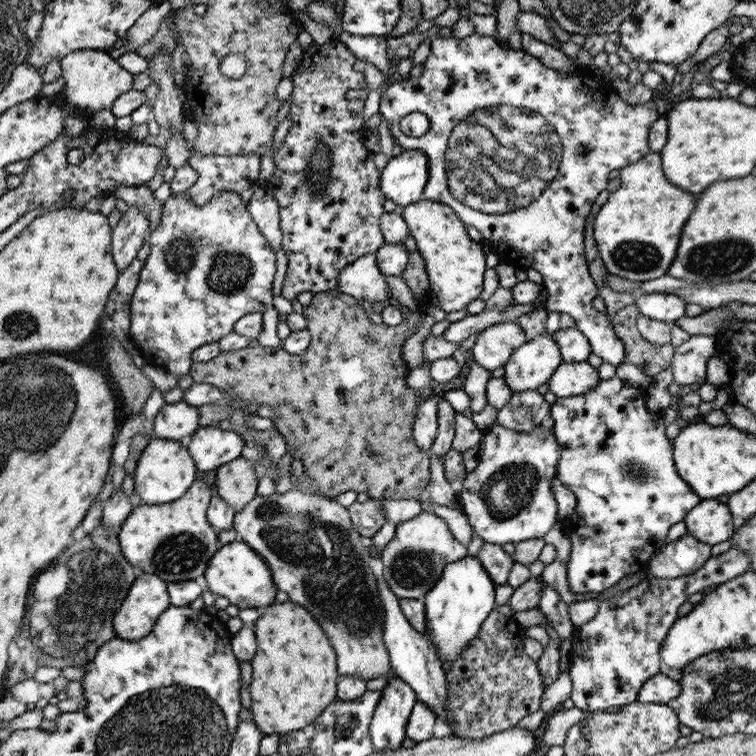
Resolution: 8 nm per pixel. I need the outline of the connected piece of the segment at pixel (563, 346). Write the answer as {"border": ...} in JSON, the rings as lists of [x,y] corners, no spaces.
{"border":[[[576,327],[557,330],[551,337],[559,346],[564,363],[587,362],[592,354],[589,340]]]}

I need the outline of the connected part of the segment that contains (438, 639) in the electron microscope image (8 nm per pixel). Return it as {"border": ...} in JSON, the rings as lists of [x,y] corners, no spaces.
{"border":[[[467,555],[456,563],[446,565],[440,580],[423,599],[425,634],[432,635],[432,643],[441,662],[458,660],[466,645],[478,637],[482,624],[496,605],[495,590],[496,584],[477,558]]]}

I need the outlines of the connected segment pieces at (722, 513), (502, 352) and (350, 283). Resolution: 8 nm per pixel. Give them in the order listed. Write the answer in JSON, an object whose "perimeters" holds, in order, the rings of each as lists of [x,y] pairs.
{"perimeters":[[[[702,499],[700,504],[690,509],[683,521],[690,535],[711,547],[736,533],[728,505],[717,499]]],[[[517,322],[496,323],[480,332],[470,350],[474,361],[491,372],[504,367],[510,355],[526,341],[525,330]]],[[[366,254],[357,258],[352,264],[348,264],[339,275],[339,288],[344,294],[353,296],[359,301],[368,300],[372,305],[382,302],[385,306],[389,304],[391,298],[390,287],[388,286],[387,276],[380,272],[377,265],[375,254]]]]}

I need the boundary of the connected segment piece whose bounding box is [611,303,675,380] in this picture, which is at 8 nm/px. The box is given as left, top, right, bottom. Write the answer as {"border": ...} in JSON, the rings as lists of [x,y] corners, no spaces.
{"border":[[[633,303],[618,309],[611,323],[615,335],[624,345],[626,362],[635,365],[638,370],[642,369],[653,380],[657,374],[670,368],[675,347],[671,343],[656,345],[648,342],[637,329],[640,315],[638,307]]]}

